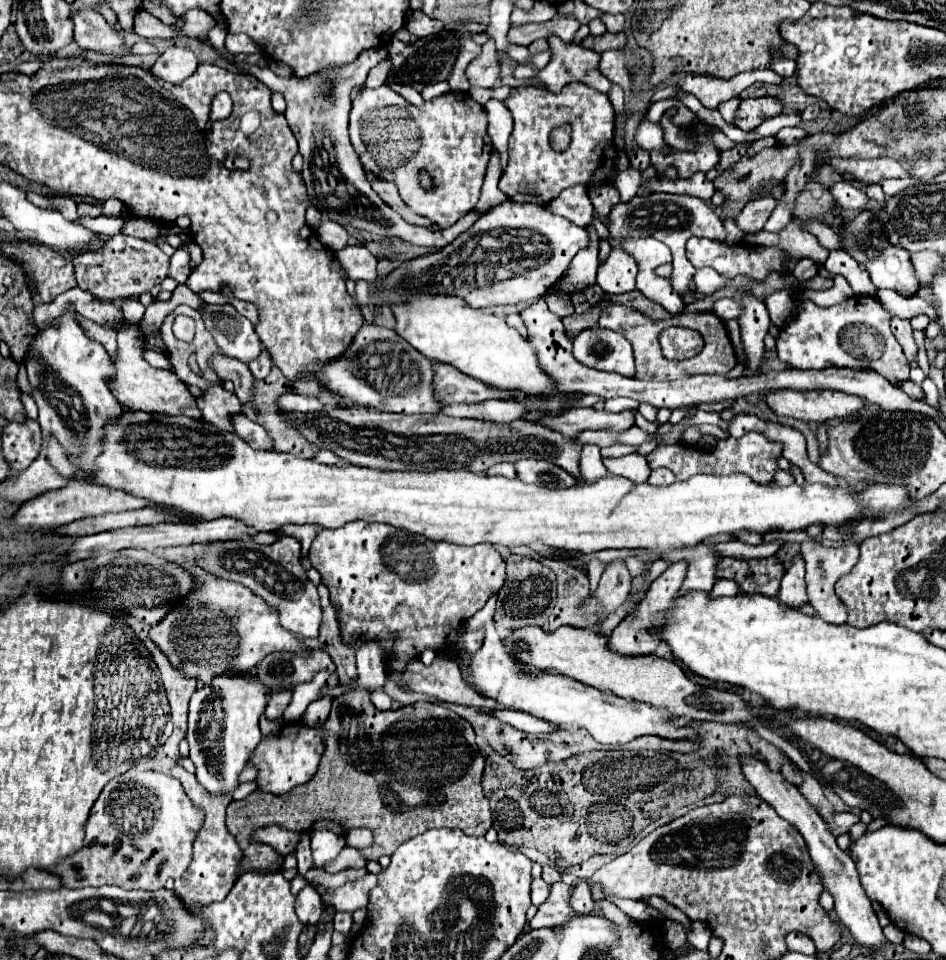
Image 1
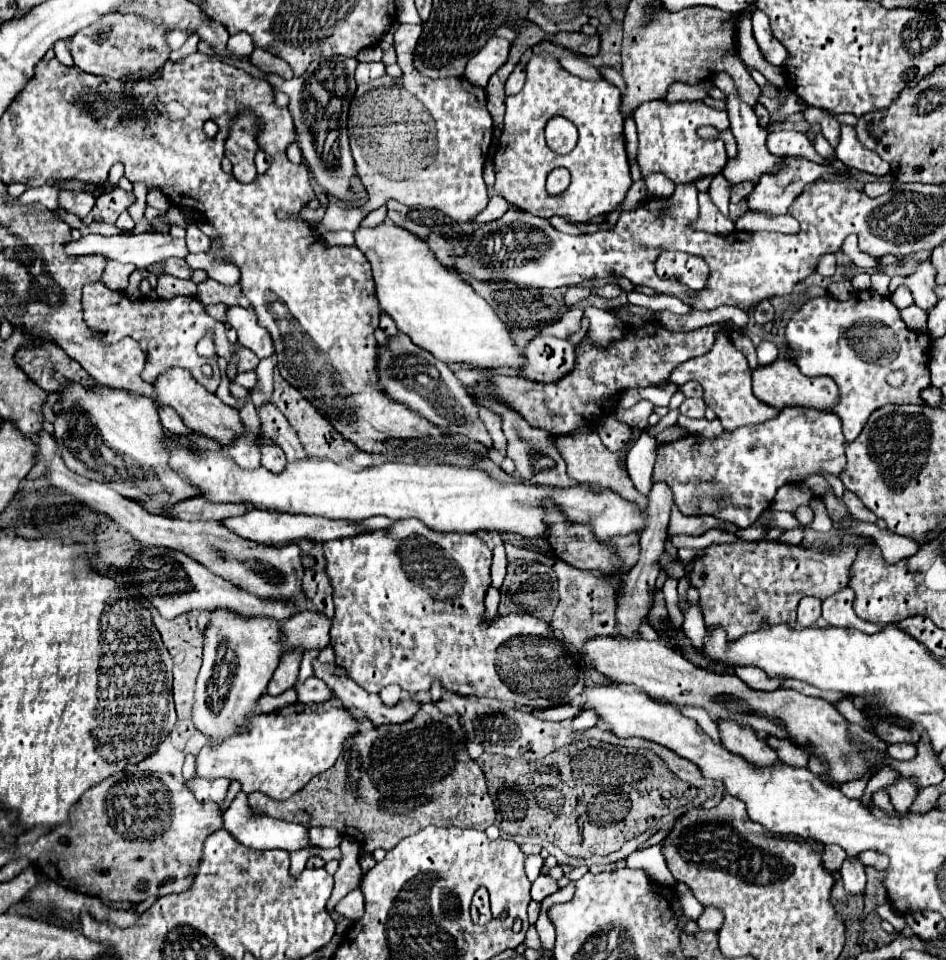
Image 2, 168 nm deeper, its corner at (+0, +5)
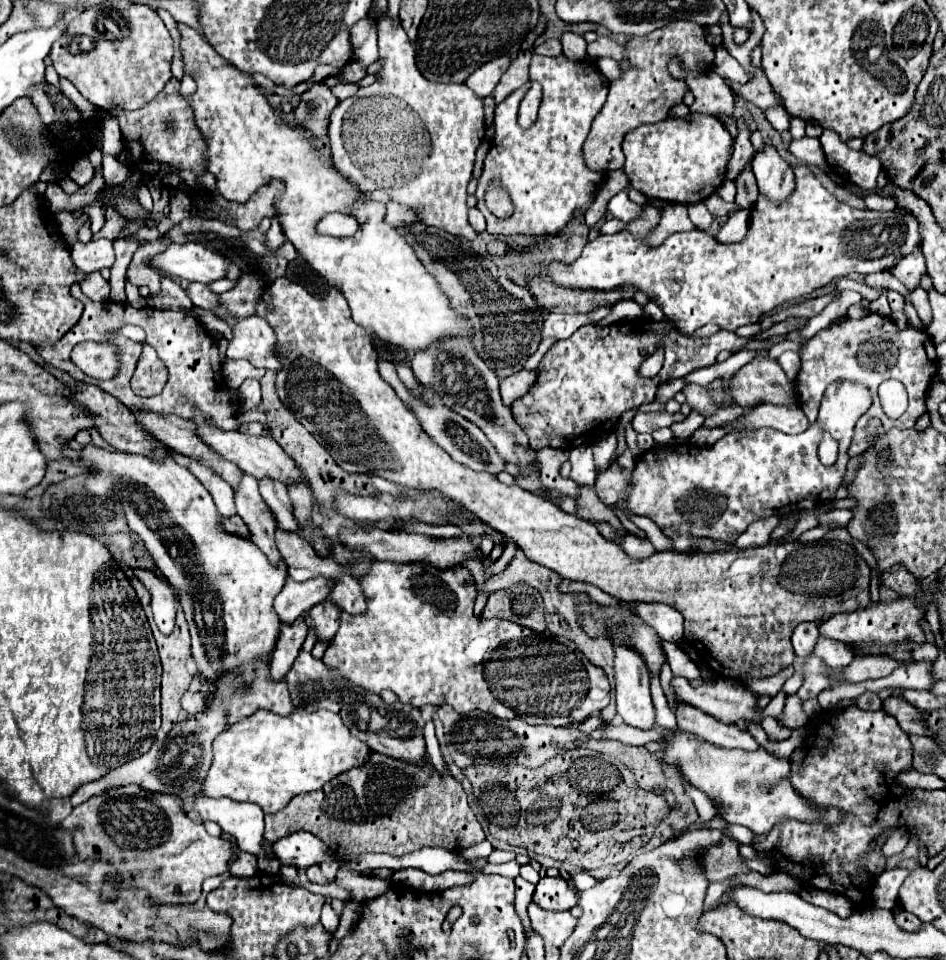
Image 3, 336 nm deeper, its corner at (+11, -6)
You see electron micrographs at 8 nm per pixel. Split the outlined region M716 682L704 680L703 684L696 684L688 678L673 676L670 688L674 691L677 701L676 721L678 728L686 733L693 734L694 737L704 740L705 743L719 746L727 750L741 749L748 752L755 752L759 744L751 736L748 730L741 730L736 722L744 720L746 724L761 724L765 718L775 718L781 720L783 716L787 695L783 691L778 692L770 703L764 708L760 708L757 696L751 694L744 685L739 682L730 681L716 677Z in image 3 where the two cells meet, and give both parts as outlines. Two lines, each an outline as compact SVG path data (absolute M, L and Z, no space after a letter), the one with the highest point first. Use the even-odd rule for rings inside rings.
M673 676L670 682L670 688L674 691L677 703L688 704L699 711L708 714L725 722L725 724L736 724L740 720L744 720L746 724L761 724L765 718L775 718L777 721L781 720L783 716L787 695L783 691L778 692L774 698L770 699L770 703L764 708L760 708L757 702L757 696L751 694L744 685L739 682L730 681L730 679L723 679L716 677L716 682L709 682L709 679L704 680L703 684L696 684L688 678L682 676Z
M677 703L676 721L678 728L705 743L719 746L727 750L741 749L755 752L759 744L748 730L741 730L736 724L725 724L688 704Z

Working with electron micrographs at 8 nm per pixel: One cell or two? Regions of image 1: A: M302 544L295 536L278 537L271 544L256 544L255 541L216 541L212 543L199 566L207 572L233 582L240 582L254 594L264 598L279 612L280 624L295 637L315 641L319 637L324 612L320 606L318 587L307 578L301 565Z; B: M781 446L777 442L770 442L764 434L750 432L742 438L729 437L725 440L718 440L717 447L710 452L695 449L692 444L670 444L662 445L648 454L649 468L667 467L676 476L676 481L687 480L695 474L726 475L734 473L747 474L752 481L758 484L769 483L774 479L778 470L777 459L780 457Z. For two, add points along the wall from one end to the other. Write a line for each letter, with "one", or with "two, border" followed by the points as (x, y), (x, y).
A: one
B: one

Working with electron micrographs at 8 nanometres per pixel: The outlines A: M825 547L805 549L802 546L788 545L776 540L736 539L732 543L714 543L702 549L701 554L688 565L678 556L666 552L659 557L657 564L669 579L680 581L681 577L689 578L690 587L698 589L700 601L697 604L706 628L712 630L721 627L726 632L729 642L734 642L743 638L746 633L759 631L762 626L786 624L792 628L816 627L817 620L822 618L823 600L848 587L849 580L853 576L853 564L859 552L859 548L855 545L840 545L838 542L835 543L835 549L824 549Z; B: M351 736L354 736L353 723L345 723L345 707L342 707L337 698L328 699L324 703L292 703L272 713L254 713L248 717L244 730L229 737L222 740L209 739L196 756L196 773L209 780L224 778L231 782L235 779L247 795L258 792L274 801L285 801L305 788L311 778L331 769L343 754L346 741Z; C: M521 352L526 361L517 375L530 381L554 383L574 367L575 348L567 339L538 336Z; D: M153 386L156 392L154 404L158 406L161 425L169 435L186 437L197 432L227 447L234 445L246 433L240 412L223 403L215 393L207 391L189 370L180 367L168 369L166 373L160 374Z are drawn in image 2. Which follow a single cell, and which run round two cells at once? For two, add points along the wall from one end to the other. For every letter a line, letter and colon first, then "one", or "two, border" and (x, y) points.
A: two, border (822, 601), (814, 596), (805, 596), (798, 603), (796, 615), (798, 627)
B: one
C: one
D: two, border (158, 406), (170, 406), (194, 431)

